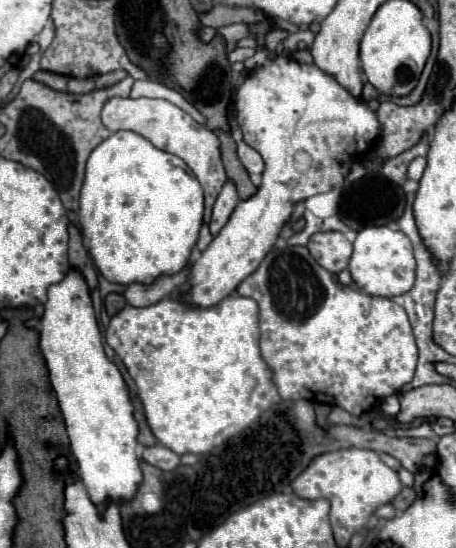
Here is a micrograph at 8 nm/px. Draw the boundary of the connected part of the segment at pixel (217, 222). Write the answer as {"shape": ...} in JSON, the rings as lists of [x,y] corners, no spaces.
{"shape":[[[228,180],[228,182],[226,182],[226,186],[222,188],[222,192],[220,192],[220,196],[218,196],[216,204],[214,204],[212,220],[210,220],[210,224],[208,224],[208,226],[210,226],[212,236],[216,236],[216,234],[222,230],[222,226],[228,222],[230,214],[234,212],[236,204],[238,204],[238,194],[236,194],[234,184]]]}

